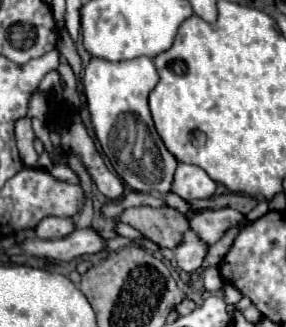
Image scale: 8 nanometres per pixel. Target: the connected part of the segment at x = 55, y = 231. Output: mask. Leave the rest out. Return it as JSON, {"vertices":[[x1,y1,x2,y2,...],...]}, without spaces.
{"vertices":[[45,217,37,227,35,233,39,239,63,239,73,231,73,221,71,219,61,219,61,217]]}

